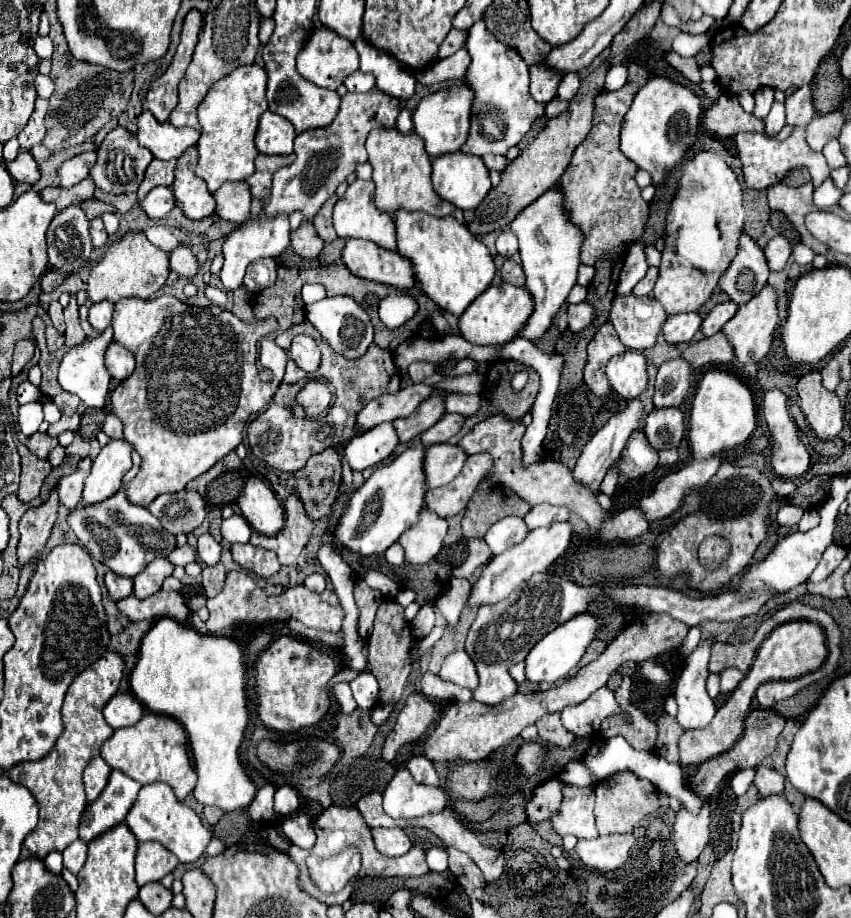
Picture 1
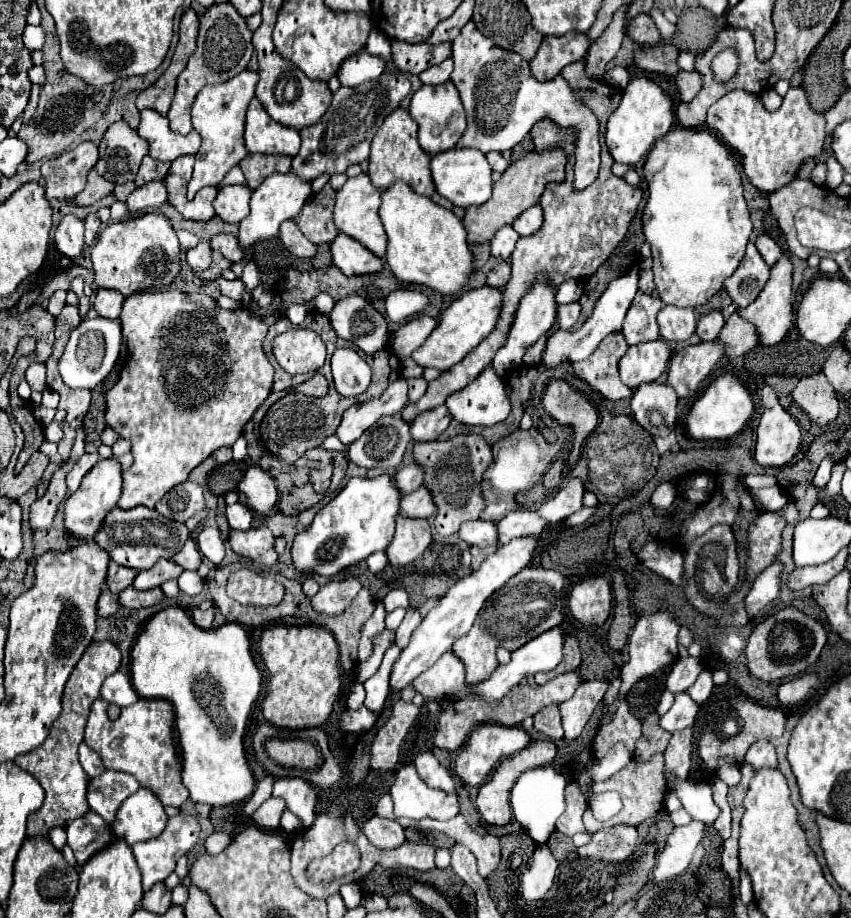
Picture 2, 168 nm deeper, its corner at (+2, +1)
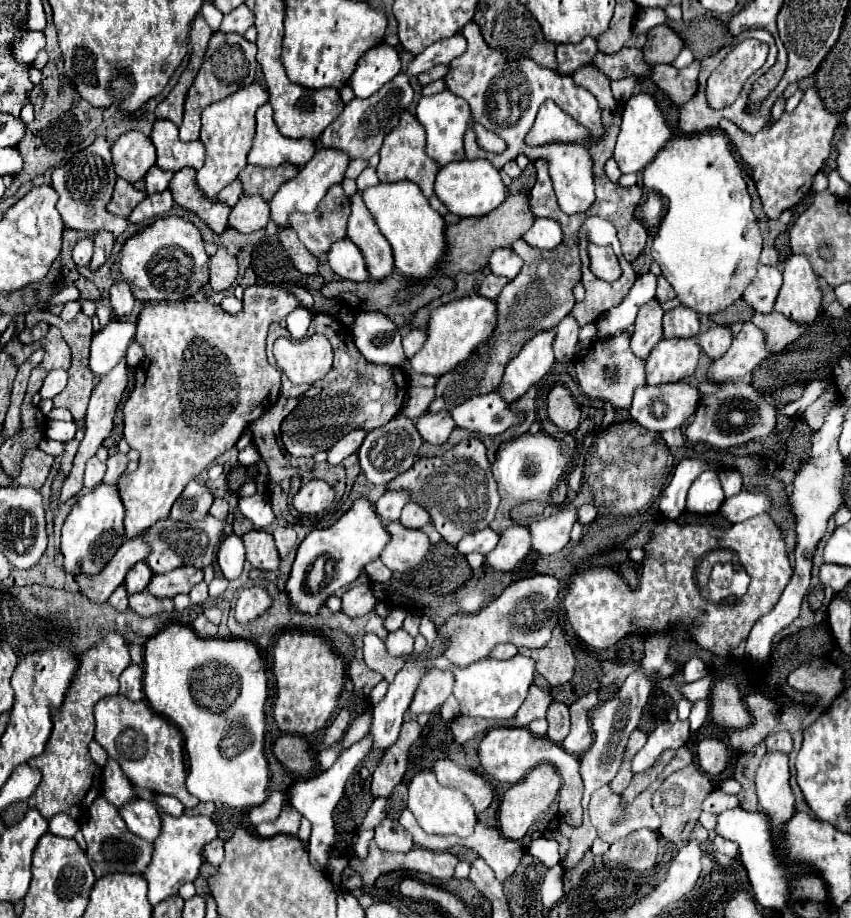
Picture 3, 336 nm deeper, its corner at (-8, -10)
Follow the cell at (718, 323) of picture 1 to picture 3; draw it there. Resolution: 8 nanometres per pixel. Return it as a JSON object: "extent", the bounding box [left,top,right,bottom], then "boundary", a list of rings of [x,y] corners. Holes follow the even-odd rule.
{"extent":[698,325,732,359],"boundary":[[[712,325],[704,333],[700,333],[698,343],[710,359],[718,359],[728,351],[732,343],[732,331],[730,327],[724,327],[724,325]]]}

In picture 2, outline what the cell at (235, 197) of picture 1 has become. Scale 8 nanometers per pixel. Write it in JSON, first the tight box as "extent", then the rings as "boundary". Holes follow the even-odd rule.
{"extent":[214,186,250,222],"boundary":[[[224,186],[214,200],[216,216],[224,222],[242,222],[248,216],[250,196],[248,186]]]}

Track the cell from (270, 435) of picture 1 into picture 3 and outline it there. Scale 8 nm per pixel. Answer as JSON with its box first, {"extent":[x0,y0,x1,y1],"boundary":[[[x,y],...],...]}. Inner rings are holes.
{"extent":[282,313,408,457],"boundary":[[[316,313],[312,317],[310,333],[322,333],[328,337],[334,349],[334,367],[326,379],[318,381],[322,393],[312,399],[302,399],[282,423],[282,443],[292,457],[314,457],[316,451],[328,451],[338,439],[358,427],[366,431],[382,427],[400,413],[408,393],[408,377],[402,367],[368,363],[356,349],[350,329],[344,327],[336,317]]]}

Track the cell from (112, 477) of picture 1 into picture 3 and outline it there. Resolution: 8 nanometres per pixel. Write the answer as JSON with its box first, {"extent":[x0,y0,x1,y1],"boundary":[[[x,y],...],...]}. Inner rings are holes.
{"extent":[62,483,126,573],"boundary":[[[100,483],[90,495],[82,495],[78,503],[72,507],[70,515],[62,527],[62,555],[64,555],[64,569],[66,573],[100,573],[102,567],[112,559],[112,555],[120,549],[126,541],[124,535],[124,507],[116,485]]]}

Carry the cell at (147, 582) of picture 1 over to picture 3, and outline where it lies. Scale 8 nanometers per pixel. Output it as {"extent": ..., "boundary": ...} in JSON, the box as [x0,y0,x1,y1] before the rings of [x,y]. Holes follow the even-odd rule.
{"extent":[148,567,202,597],"boundary":[[[180,567],[176,571],[154,575],[148,583],[148,591],[156,597],[176,597],[178,593],[190,593],[190,589],[202,581],[202,571],[196,567]]]}

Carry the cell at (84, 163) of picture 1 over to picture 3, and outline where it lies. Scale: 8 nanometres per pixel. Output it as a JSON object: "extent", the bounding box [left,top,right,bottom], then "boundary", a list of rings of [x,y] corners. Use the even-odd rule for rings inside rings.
{"extent":[52,137,128,237],"boundary":[[[98,137],[90,147],[76,153],[66,165],[54,169],[52,187],[60,195],[56,207],[58,207],[58,213],[62,215],[64,225],[70,229],[91,233],[104,229],[104,231],[110,231],[114,237],[118,237],[128,227],[128,221],[122,217],[114,217],[106,210],[106,205],[112,197],[114,183],[116,183],[116,175],[114,175],[110,143],[104,137]],[[82,199],[91,199],[91,201],[82,201]]]}

